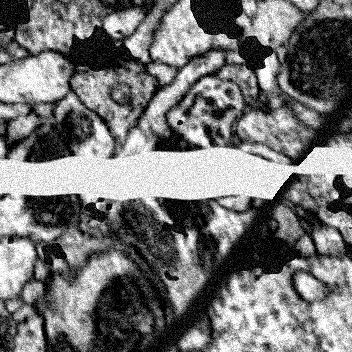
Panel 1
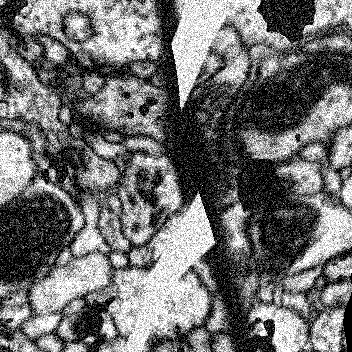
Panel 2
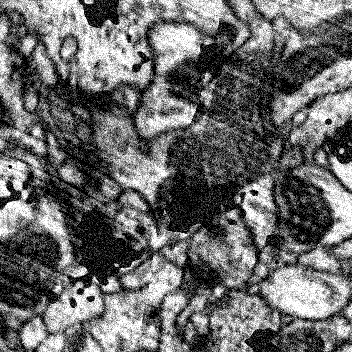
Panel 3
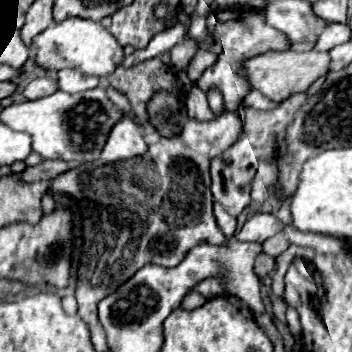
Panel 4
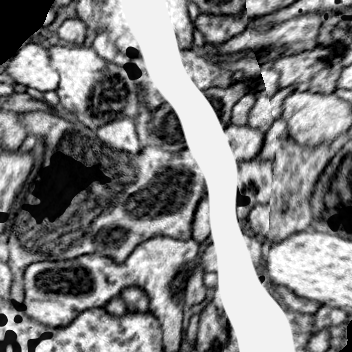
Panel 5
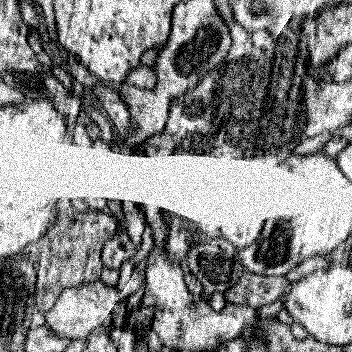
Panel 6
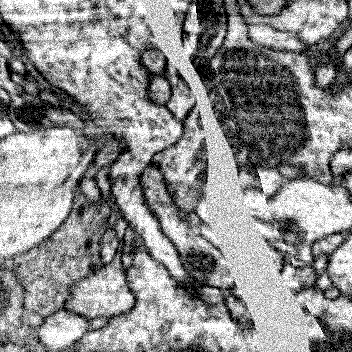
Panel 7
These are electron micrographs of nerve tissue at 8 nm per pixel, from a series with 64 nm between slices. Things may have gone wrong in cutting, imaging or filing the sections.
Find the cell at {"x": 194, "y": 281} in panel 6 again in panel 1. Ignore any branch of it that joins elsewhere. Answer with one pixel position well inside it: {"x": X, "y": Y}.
{"x": 164, "y": 74}

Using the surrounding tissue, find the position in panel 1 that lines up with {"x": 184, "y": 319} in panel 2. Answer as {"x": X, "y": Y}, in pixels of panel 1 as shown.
{"x": 159, "y": 32}

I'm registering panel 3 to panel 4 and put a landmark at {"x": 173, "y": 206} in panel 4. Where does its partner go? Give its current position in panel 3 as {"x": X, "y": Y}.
{"x": 192, "y": 153}

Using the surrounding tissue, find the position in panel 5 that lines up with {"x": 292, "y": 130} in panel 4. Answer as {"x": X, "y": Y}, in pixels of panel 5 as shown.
{"x": 305, "y": 198}

